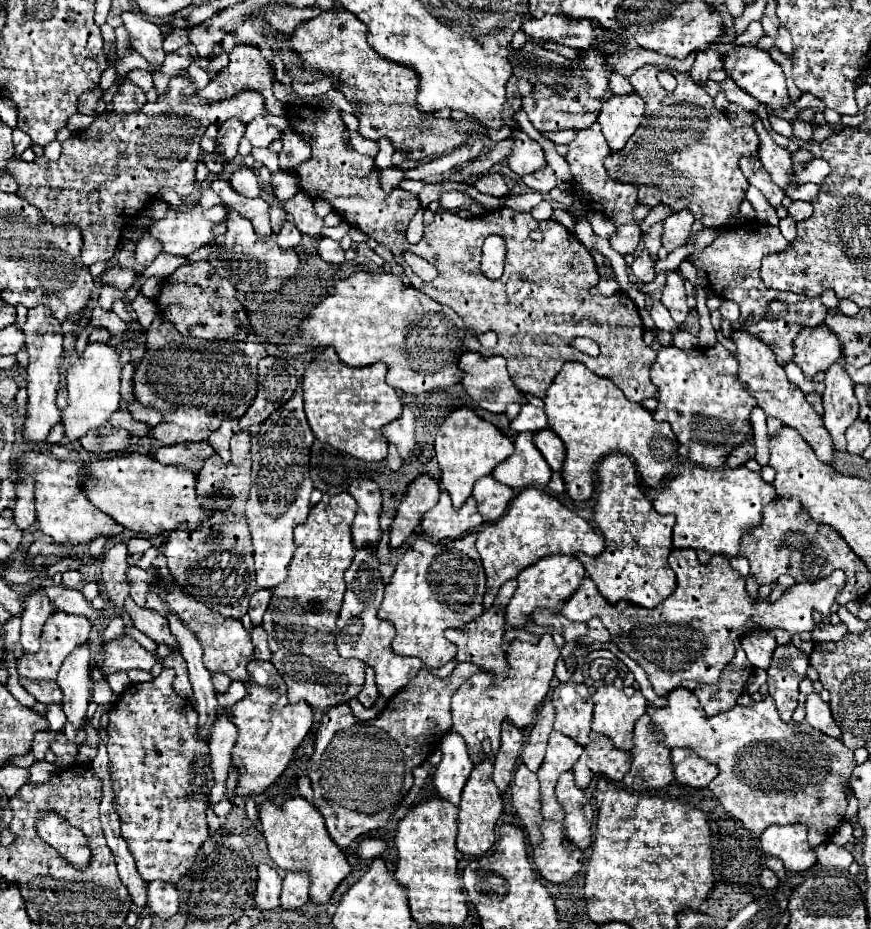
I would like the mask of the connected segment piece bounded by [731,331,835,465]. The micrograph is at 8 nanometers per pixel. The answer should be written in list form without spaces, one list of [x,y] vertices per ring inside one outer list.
[[[733,331],[731,339],[737,345],[737,361],[739,361],[739,373],[737,375],[739,375],[739,381],[757,399],[757,405],[769,417],[777,417],[783,425],[789,425],[789,427],[797,429],[799,435],[813,447],[817,459],[827,463],[827,465],[833,465],[835,447],[833,447],[829,431],[823,427],[823,419],[805,401],[805,395],[799,391],[799,387],[789,383],[783,367],[775,359],[775,353],[765,343],[761,343],[759,339],[755,339],[753,335],[749,335],[745,331]]]

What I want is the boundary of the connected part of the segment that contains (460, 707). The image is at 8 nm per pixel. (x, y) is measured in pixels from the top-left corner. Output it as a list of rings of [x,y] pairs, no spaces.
[[[549,633],[539,635],[537,643],[515,639],[507,647],[507,659],[509,659],[507,677],[495,681],[493,673],[479,671],[457,689],[451,703],[453,731],[457,731],[465,739],[469,755],[473,755],[475,751],[479,753],[483,739],[491,739],[493,751],[497,751],[500,747],[501,723],[505,719],[511,719],[513,725],[519,729],[527,727],[533,721],[533,709],[547,697],[551,689],[557,657],[559,657],[559,649],[555,647],[553,637]]]

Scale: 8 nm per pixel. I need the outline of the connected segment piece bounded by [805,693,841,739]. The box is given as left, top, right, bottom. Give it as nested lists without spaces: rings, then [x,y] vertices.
[[[817,693],[807,695],[805,709],[807,709],[805,721],[807,721],[811,727],[815,727],[817,731],[821,731],[821,733],[825,733],[825,735],[831,735],[831,737],[841,739],[841,731],[839,731],[839,725],[835,723],[835,719],[833,719],[833,715],[831,715],[829,703],[821,701],[821,697],[819,697]]]

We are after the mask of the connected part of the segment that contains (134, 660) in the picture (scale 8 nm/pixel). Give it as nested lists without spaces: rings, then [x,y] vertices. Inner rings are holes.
[[[129,635],[121,639],[113,639],[101,645],[101,671],[105,675],[115,671],[131,671],[131,669],[145,669],[151,671],[153,663],[157,661],[155,653],[145,651],[135,639]]]

